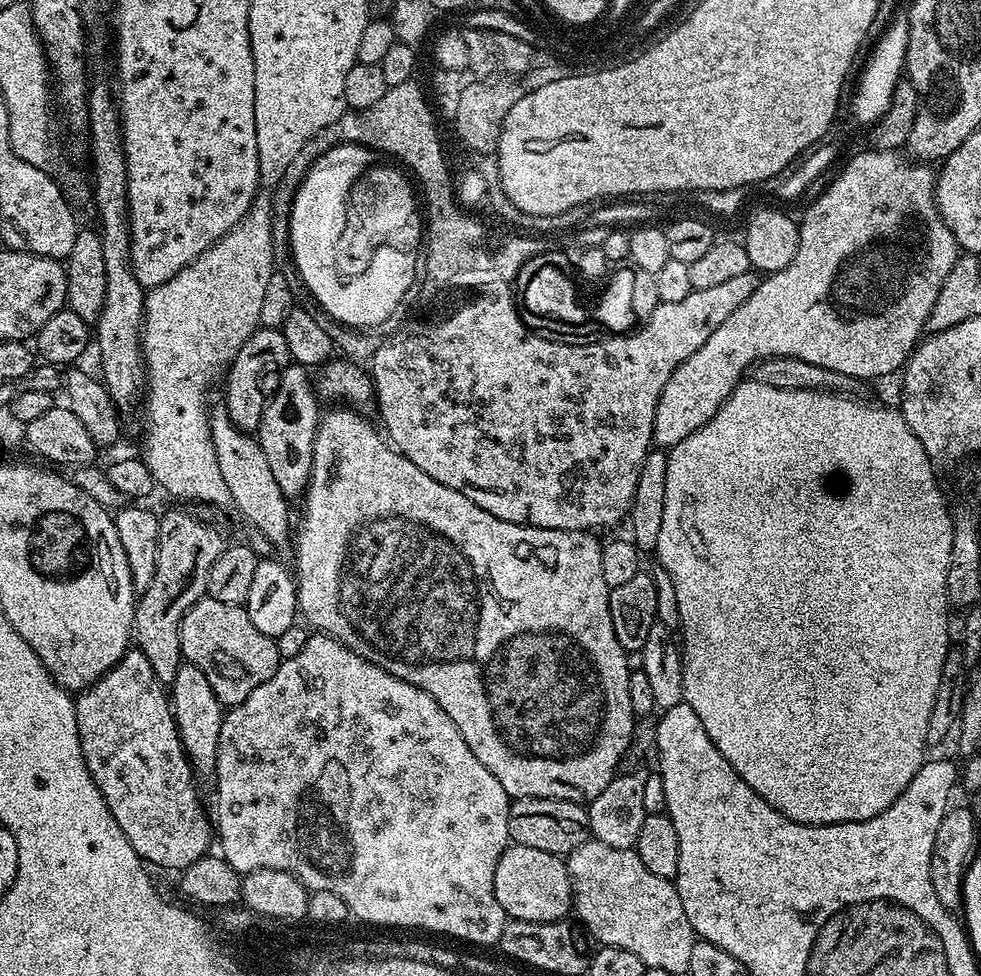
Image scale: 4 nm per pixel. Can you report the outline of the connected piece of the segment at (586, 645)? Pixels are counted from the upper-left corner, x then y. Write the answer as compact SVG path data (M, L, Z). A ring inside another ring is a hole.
M336 406L333 408L336 408L333 412L325 411L323 413L320 424L316 427L314 454L312 455L312 473L308 479L308 487L302 493L304 513L298 516L298 523L294 528L294 552L296 548L294 575L296 577L296 606L299 615L313 629L316 627L315 631L317 633L327 634L332 639L339 640L340 643L345 644L350 650L357 652L362 658L373 660L375 664L382 666L382 670L394 674L396 678L405 678L404 648L412 648L412 673L410 673L412 684L422 690L426 690L426 694L430 694L430 698L434 698L434 702L438 702L438 706L442 706L442 710L446 710L446 714L450 714L454 726L458 726L462 738L466 738L466 746L470 746L470 750L474 750L474 758L478 758L478 762L482 762L482 766L486 766L486 770L490 770L490 774L494 774L494 778L498 778L498 782L502 782L502 790L506 790L509 798L517 800L525 800L526 798L554 798L555 800L569 800L575 804L582 805L587 805L594 798L598 798L598 794L602 794L602 790L606 790L606 786L617 776L619 768L616 767L619 766L620 759L624 756L624 751L631 746L632 731L635 730L636 723L638 723L637 717L633 715L631 710L630 689L627 685L630 673L630 665L628 666L630 656L623 646L619 644L614 632L614 624L611 621L610 614L610 598L608 597L609 588L606 586L606 581L602 578L602 540L599 540L599 535L596 532L583 532L582 530L530 528L527 524L515 524L514 522L506 522L502 518L494 518L494 514L490 514L486 510L482 510L482 506L470 502L470 498L466 498L466 494L458 494L458 490L450 490L450 486L442 486L442 482L434 482L434 478L430 478L430 474L422 474L422 470L418 470L418 466L414 466L414 462L410 462L410 458L406 458L401 452L396 451L379 431L376 433L360 417L361 413L359 411L353 410L348 406Z

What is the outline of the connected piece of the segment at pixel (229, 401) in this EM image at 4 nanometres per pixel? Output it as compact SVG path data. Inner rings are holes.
M261 326L254 334L250 334L250 338L246 338L242 350L238 350L238 354L226 369L228 381L224 384L224 401L222 402L234 426L238 426L243 432L249 434L259 429L262 414L268 405L268 397L278 390L280 376L289 363L286 338L279 327Z

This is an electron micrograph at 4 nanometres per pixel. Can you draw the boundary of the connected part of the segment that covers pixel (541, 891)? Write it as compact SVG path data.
M509 843L498 858L498 866L494 866L494 898L498 898L498 906L502 906L505 917L513 920L554 922L565 919L569 915L567 912L573 907L572 880L568 877L567 863L546 850L534 850L534 846Z

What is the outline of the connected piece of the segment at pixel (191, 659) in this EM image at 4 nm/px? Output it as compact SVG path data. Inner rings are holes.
M207 595L186 610L180 627L180 641L185 661L206 674L214 694L224 706L241 704L275 674L281 661L275 639L262 634L262 630L250 622L247 607L214 602L214 598Z

